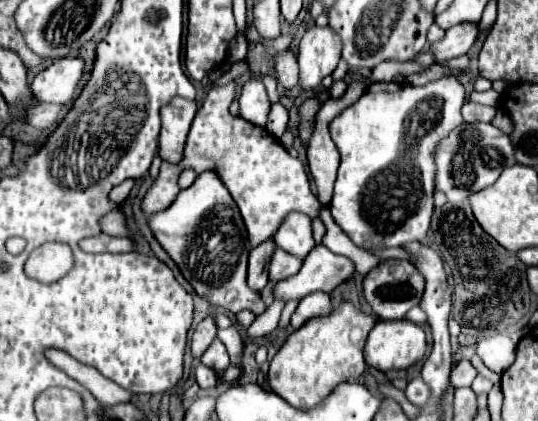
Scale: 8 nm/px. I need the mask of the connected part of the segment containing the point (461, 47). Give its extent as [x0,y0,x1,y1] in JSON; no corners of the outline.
[430,23,478,63]

